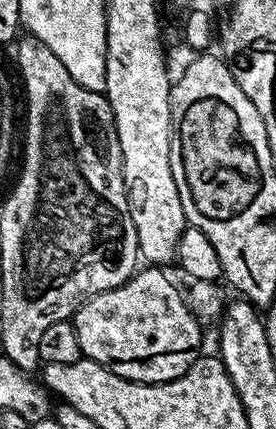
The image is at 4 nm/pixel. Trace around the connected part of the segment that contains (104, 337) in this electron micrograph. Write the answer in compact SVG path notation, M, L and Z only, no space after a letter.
M161 267L138 268L137 272L119 287L95 295L77 308L71 320L84 360L97 361L107 367L107 371L123 379L142 381L148 385L179 379L197 362L197 358L203 353L202 322L189 310L185 293L173 286L172 279L165 272Z

